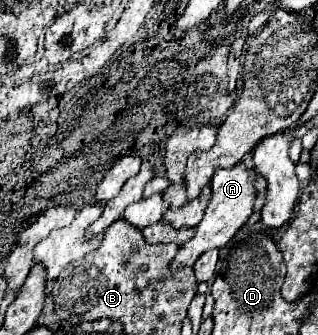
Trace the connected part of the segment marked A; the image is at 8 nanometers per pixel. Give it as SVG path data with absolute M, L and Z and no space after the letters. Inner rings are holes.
M245 163L235 165L231 169L215 169L215 175L211 179L211 199L209 199L209 207L205 209L205 215L201 219L201 223L195 227L195 235L179 247L173 263L169 265L171 271L175 273L181 267L193 267L193 263L197 261L197 257L201 253L205 253L207 249L219 249L223 245L229 243L229 239L241 229L241 225L249 219L249 215L253 213L253 201L255 201L255 187L253 187L253 177L249 175L249 169Z

